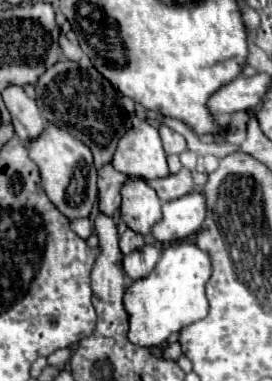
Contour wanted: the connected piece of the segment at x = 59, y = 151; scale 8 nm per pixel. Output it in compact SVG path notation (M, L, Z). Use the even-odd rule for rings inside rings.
M47 126L41 138L29 144L29 156L33 162L37 162L41 172L41 186L57 210L61 210L69 222L87 218L93 210L93 204L97 202L97 170L93 166L91 150L75 140L69 132L57 126Z

